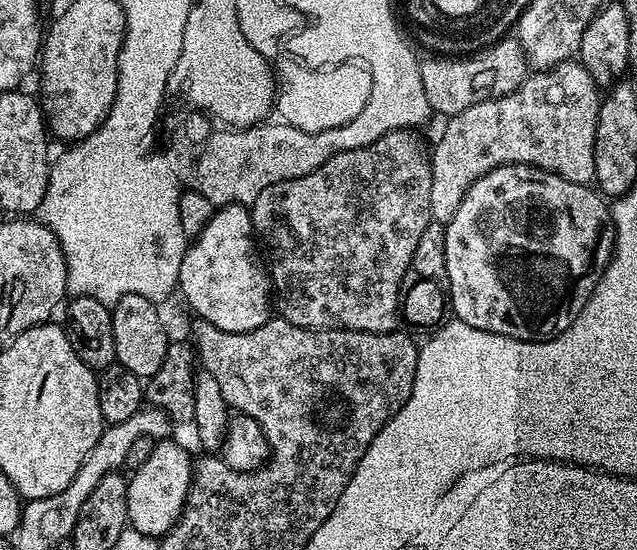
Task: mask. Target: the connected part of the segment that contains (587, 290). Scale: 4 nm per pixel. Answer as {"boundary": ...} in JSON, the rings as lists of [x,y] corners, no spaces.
{"boundary":[[[526,164],[499,166],[486,172],[486,176],[474,180],[462,204],[458,204],[458,212],[454,212],[452,219],[446,223],[444,231],[446,232],[444,251],[446,252],[446,276],[451,313],[459,321],[470,324],[470,328],[510,336],[514,340],[523,342],[544,342],[547,338],[556,338],[562,332],[566,332],[570,324],[574,324],[578,312],[586,308],[586,300],[590,300],[598,280],[604,274],[604,269],[611,262],[616,245],[616,229],[612,226],[609,203],[591,185],[574,184],[570,180],[562,180],[562,176],[552,174],[549,170]]]}

